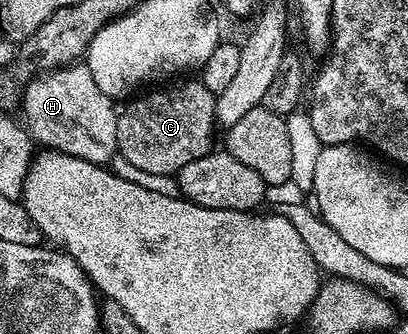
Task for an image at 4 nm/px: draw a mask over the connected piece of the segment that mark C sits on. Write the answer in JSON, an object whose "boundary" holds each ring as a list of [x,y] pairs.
{"boundary":[[[199,78],[139,95],[128,101],[133,103],[125,102],[116,116],[116,150],[120,157],[143,172],[175,176],[190,161],[213,150],[217,92],[206,89]]]}

